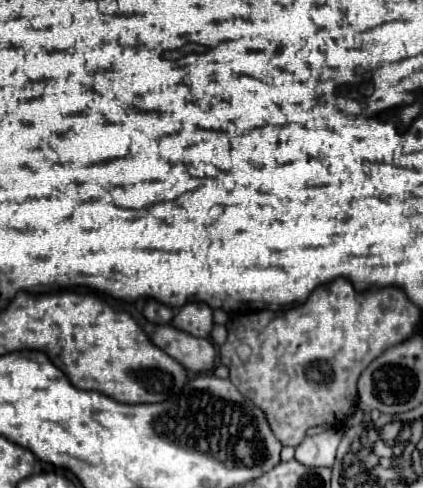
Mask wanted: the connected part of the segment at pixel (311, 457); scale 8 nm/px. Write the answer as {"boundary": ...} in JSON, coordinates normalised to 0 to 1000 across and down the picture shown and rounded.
{"boundary":[[[768,883],[754,891],[735,891],[697,920],[697,941],[726,957],[783,957],[801,904],[806,883]]]}

